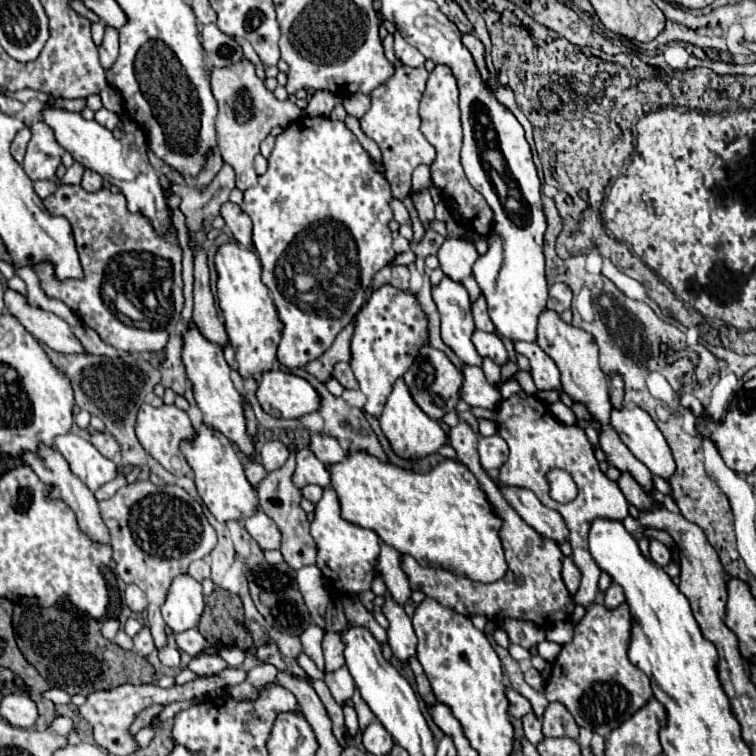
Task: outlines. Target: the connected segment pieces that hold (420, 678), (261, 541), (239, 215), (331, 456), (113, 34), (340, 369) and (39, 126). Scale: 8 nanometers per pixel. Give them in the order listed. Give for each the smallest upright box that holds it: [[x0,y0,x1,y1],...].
[[410,657,434,709],[244,509,280,549],[220,201,252,247],[310,433,346,463],[100,25,118,69],[332,363,358,389],[24,121,64,183]]

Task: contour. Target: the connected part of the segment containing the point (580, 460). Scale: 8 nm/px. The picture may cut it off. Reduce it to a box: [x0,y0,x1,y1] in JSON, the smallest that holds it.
[496,393,628,607]

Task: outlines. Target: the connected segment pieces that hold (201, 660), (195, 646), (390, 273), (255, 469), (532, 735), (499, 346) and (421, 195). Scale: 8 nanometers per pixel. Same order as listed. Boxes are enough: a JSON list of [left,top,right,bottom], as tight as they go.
[[188,655,226,675],[174,629,214,655],[368,265,410,297],[244,459,268,489],[522,711,544,745],[472,331,508,367],[410,189,434,229]]

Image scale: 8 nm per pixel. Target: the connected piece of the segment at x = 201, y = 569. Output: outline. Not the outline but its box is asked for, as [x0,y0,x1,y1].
[188,561,210,583]

